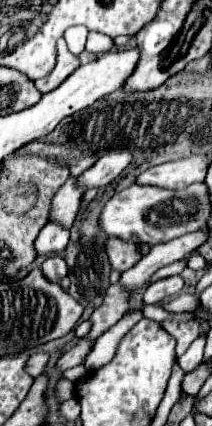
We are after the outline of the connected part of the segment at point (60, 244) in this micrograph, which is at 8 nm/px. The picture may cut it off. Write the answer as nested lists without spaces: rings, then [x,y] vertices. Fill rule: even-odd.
[[[47,222],[47,226],[39,232],[35,240],[37,254],[49,254],[49,252],[63,252],[69,242],[69,228],[63,228],[61,224]]]

